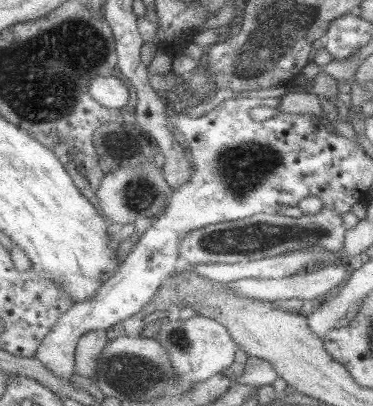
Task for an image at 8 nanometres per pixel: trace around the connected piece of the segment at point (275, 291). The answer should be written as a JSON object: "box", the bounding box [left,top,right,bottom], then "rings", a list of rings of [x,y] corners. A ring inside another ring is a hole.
{"box":[230,262,351,302],"rings":[[[341,262],[338,266],[328,265],[320,271],[305,271],[283,279],[243,278],[232,281],[230,290],[234,290],[238,296],[248,296],[248,298],[258,298],[258,300],[264,301],[282,300],[284,302],[290,298],[314,300],[316,296],[332,292],[332,288],[342,288],[350,280],[351,272],[349,266],[344,266],[344,263]]]}

